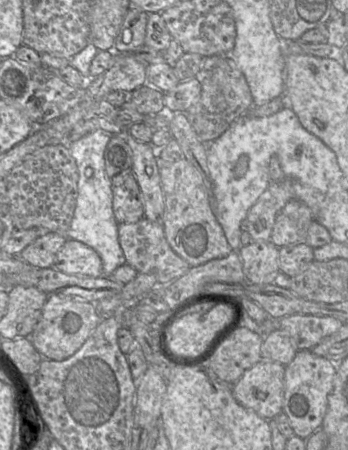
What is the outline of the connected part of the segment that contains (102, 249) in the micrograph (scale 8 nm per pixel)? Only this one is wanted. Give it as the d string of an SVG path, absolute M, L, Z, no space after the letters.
M96 130L80 139L68 143L68 149L75 159L79 179L78 195L72 221L65 236L77 240L94 249L101 258L103 276L110 276L118 267L126 264L125 256L119 243L118 228L113 213L113 184L105 171L104 150L112 133Z

